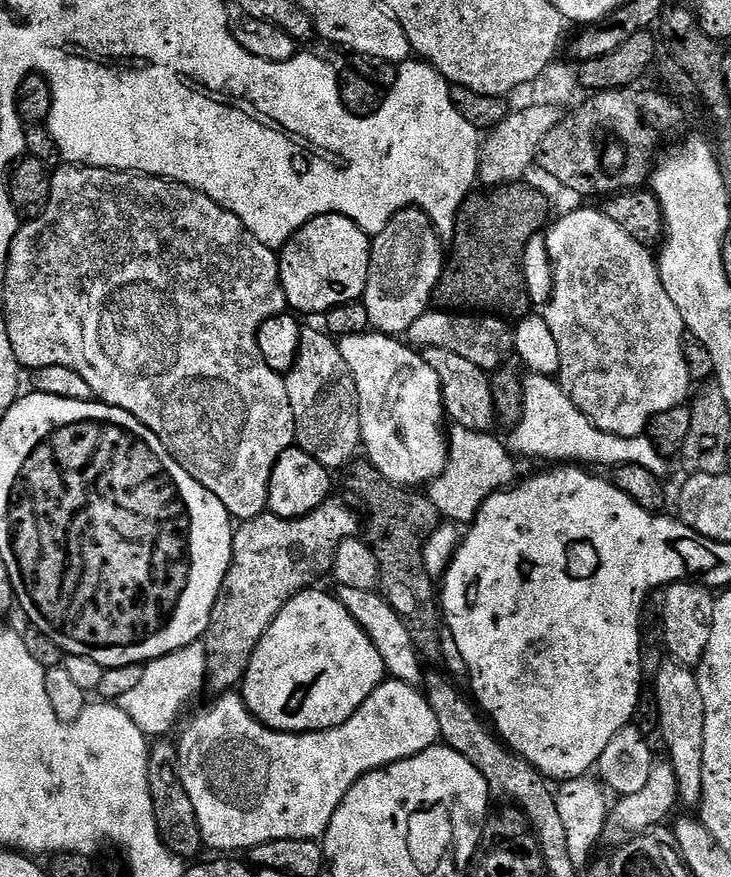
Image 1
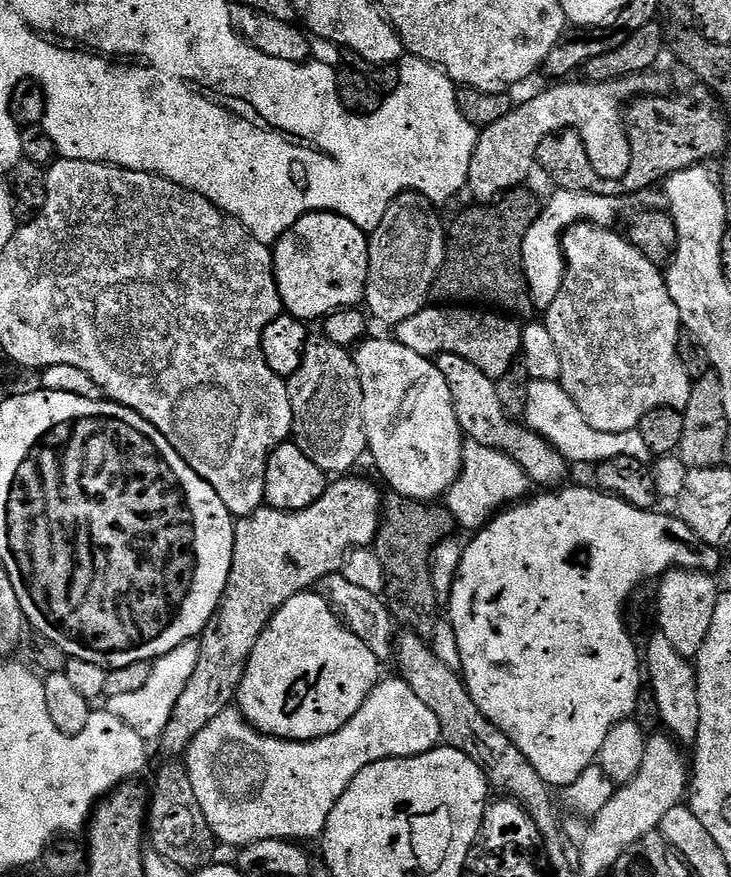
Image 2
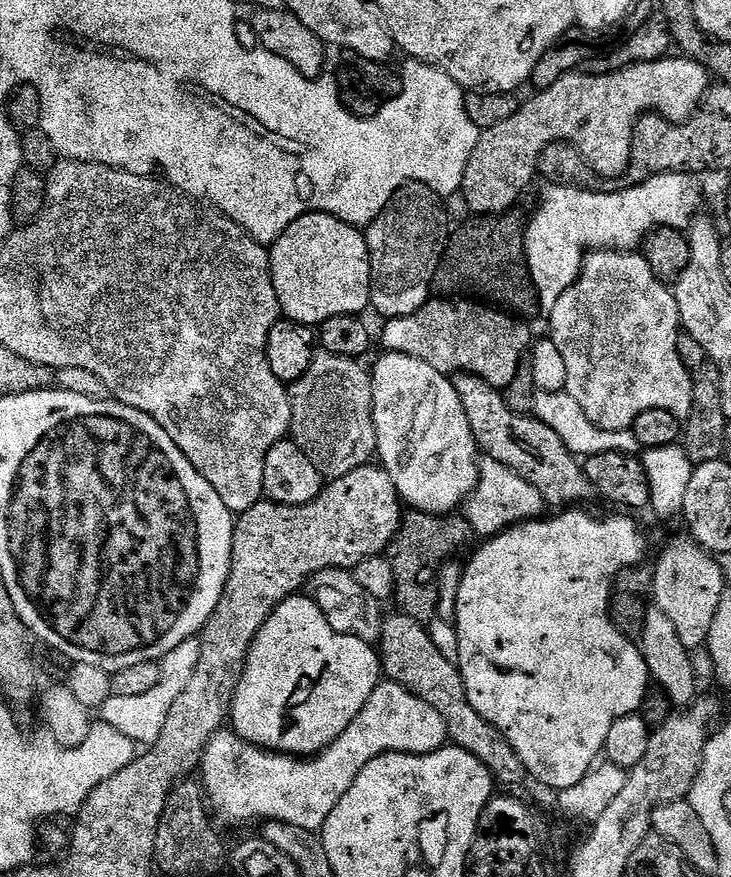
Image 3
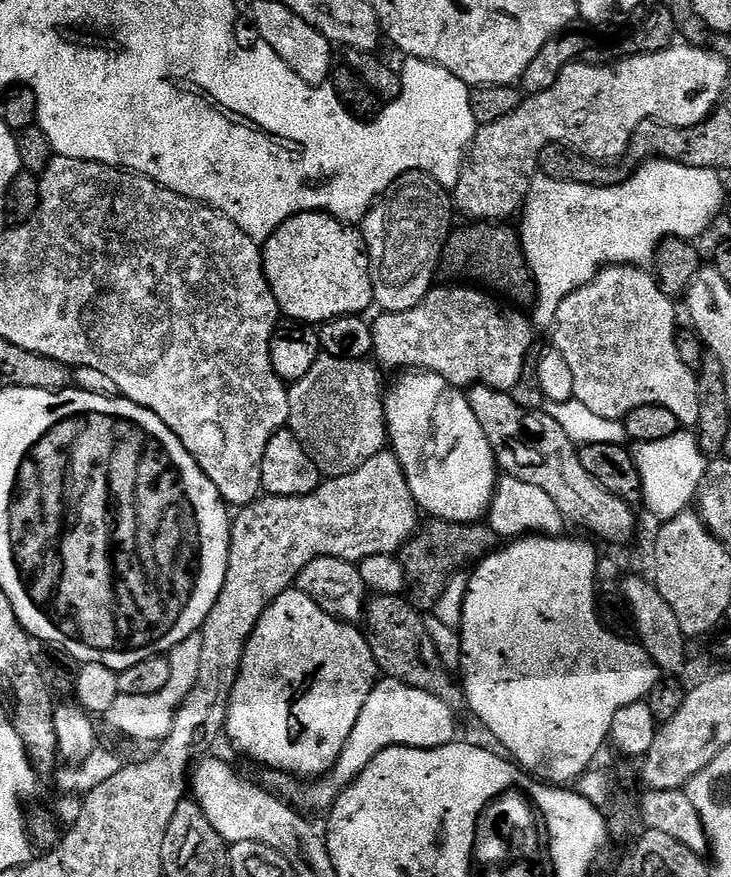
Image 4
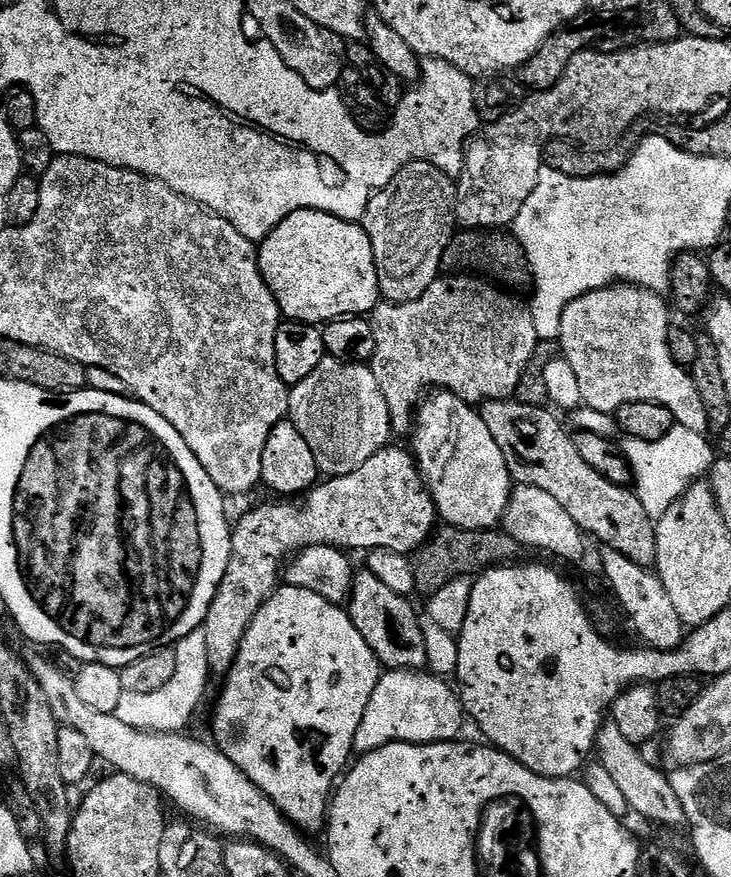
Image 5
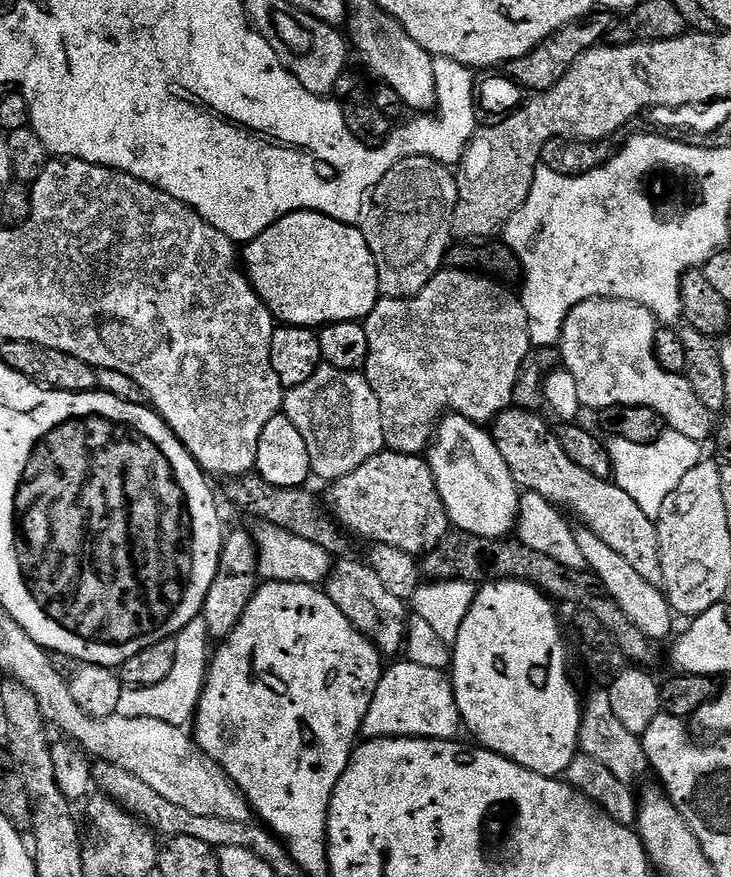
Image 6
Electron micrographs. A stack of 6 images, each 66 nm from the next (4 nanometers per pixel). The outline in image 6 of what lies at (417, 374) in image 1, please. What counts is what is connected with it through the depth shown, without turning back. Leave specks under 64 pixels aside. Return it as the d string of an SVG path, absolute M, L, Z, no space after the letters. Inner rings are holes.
M445 415L427 449L426 459L453 529L495 540L507 537L515 529L522 489L514 474L510 474L510 466L506 466L506 458L502 458L487 427L464 416Z

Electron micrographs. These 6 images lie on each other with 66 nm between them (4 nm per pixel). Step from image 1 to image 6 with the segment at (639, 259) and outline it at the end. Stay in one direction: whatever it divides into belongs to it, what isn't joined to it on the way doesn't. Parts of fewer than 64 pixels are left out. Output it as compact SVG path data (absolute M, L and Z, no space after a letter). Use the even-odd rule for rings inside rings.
M587 300L570 314L564 323L564 329L560 335L560 355L562 364L574 376L575 385L578 386L578 396L583 407L603 410L612 408L615 404L626 406L646 406L652 408L669 429L678 431L690 439L699 442L706 441L714 432L714 414L698 402L698 394L690 386L690 382L682 374L667 372L658 366L658 360L652 347L658 321L650 310L646 310L641 304L626 302L625 300Z

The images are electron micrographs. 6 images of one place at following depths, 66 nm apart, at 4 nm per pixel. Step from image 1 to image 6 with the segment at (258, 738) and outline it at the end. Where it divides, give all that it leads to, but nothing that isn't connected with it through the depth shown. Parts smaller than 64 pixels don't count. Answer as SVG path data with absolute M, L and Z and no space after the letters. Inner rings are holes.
M407 662L396 664L393 668L385 667L378 690L370 702L362 732L370 740L383 740L385 736L456 740L462 732L462 721L449 673Z

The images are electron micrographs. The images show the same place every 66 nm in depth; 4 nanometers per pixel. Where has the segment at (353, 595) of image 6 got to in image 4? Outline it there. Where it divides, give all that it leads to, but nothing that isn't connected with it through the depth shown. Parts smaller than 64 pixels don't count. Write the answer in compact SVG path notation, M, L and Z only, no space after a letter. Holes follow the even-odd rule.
M373 595L366 604L366 635L368 645L374 654L377 669L387 679L397 680L403 684L414 686L418 690L426 690L442 702L453 706L465 703L464 694L459 683L454 681L453 673L442 666L442 658L438 658L438 650L434 650L434 642L430 642L430 634L426 630L426 619L403 595Z

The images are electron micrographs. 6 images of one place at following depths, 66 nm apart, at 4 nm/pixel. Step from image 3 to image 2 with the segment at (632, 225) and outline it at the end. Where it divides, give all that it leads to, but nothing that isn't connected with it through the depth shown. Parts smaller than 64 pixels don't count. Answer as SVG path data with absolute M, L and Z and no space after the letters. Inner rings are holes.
M556 190L553 193L541 207L540 217L536 219L534 226L530 226L530 234L526 234L526 242L522 246L526 282L530 286L532 301L540 310L547 310L554 302L554 298L558 298L558 290L564 281L564 233L575 224L586 223L611 229L625 204L619 196L595 196L563 190Z

